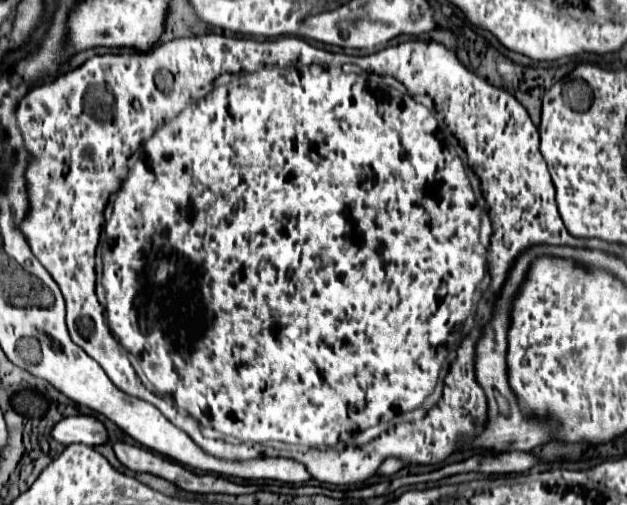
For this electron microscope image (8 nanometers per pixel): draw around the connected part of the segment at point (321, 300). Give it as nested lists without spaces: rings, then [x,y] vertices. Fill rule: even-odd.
[[[203,35],[203,37],[191,37],[191,39],[173,39],[173,41],[163,41],[163,43],[159,43],[159,45],[155,45],[155,47],[153,47],[153,51],[147,51],[147,53],[125,53],[125,55],[101,55],[101,57],[93,57],[93,59],[89,59],[89,61],[87,61],[87,63],[83,63],[83,65],[81,65],[81,67],[79,67],[79,69],[73,69],[73,71],[69,71],[69,73],[65,73],[65,75],[61,75],[61,77],[59,77],[59,79],[55,79],[55,81],[53,81],[53,83],[49,83],[49,85],[41,85],[41,87],[35,87],[35,89],[33,89],[33,91],[29,91],[29,93],[27,93],[27,95],[25,95],[25,97],[23,97],[23,101],[21,101],[21,103],[19,103],[19,109],[17,109],[17,125],[19,125],[19,129],[21,129],[21,133],[23,133],[23,139],[25,139],[25,145],[27,145],[27,151],[29,151],[29,153],[31,153],[31,161],[41,161],[41,163],[43,163],[43,161],[47,161],[47,165],[53,165],[53,167],[51,167],[51,169],[53,169],[53,171],[55,171],[55,169],[57,169],[57,175],[25,175],[25,179],[27,179],[27,193],[29,193],[29,203],[31,203],[31,207],[29,207],[29,215],[27,215],[27,219],[25,219],[25,221],[23,221],[23,223],[21,223],[21,231],[23,231],[23,233],[25,233],[25,237],[27,237],[27,241],[29,241],[29,245],[31,245],[31,249],[33,249],[33,255],[35,255],[35,257],[37,257],[37,259],[39,259],[39,263],[41,263],[41,265],[43,265],[43,267],[45,267],[45,269],[47,269],[47,271],[49,271],[49,273],[51,273],[51,277],[53,277],[53,279],[55,279],[55,283],[57,283],[57,285],[59,285],[59,287],[61,287],[61,293],[63,293],[63,297],[65,297],[65,303],[67,303],[67,327],[69,327],[69,335],[71,335],[71,339],[73,339],[73,343],[77,343],[77,345],[79,345],[79,347],[81,347],[81,349],[83,349],[83,351],[85,351],[85,353],[87,353],[87,355],[89,355],[89,357],[93,357],[93,359],[95,359],[95,361],[97,361],[97,363],[99,363],[99,365],[101,365],[101,367],[103,367],[103,371],[105,371],[105,373],[107,373],[107,377],[109,377],[109,379],[111,379],[111,381],[113,381],[113,385],[115,385],[115,387],[119,387],[119,389],[121,389],[121,391],[125,391],[125,393],[129,393],[129,395],[135,395],[135,397],[139,397],[139,399],[145,399],[145,401],[149,401],[149,403],[153,403],[153,405],[155,405],[155,407],[157,407],[157,408],[158,408],[158,409],[161,409],[161,411],[163,411],[163,413],[165,413],[165,415],[167,415],[167,417],[169,417],[169,420],[170,420],[170,421],[171,421],[171,419],[173,419],[173,417],[175,417],[175,413],[173,413],[173,411],[175,411],[175,409],[179,409],[179,411],[181,411],[181,413],[185,413],[185,415],[189,415],[189,417],[191,417],[191,419],[195,419],[195,421],[197,421],[197,427],[195,427],[195,429],[191,429],[191,431],[189,431],[189,433],[188,433],[188,434],[189,434],[189,435],[190,435],[190,437],[191,437],[191,439],[193,439],[193,441],[195,441],[195,443],[197,443],[197,445],[199,445],[199,447],[201,447],[201,449],[203,449],[203,451],[205,451],[205,453],[209,453],[209,455],[217,455],[217,457],[223,457],[223,459],[239,459],[239,461],[245,461],[245,459],[253,459],[253,457],[285,457],[285,458],[290,458],[290,459],[295,459],[295,460],[296,460],[296,461],[299,461],[299,462],[300,462],[300,463],[303,463],[303,464],[304,464],[304,465],[305,465],[305,466],[306,466],[306,467],[307,467],[307,470],[308,470],[308,471],[309,471],[309,473],[310,473],[310,475],[311,475],[311,476],[312,476],[312,478],[314,478],[314,479],[317,479],[317,481],[323,481],[323,483],[333,483],[333,485],[361,485],[361,483],[365,483],[365,481],[367,481],[367,479],[371,479],[371,477],[373,477],[373,475],[375,475],[375,471],[377,471],[377,467],[379,467],[379,465],[381,465],[381,461],[383,461],[383,459],[387,459],[387,457],[391,457],[391,455],[393,455],[393,457],[401,457],[401,459],[405,459],[405,461],[407,461],[407,463],[409,463],[409,465],[429,465],[429,463],[441,463],[441,461],[445,461],[445,459],[447,459],[447,457],[449,457],[449,455],[451,455],[451,453],[453,453],[453,451],[455,451],[455,449],[457,449],[457,447],[459,447],[459,443],[461,443],[461,441],[469,441],[469,439],[473,439],[473,437],[477,437],[477,435],[479,435],[479,433],[481,433],[481,431],[483,431],[483,429],[485,429],[485,425],[487,425],[487,399],[485,399],[485,393],[483,393],[483,389],[481,389],[481,387],[479,387],[479,385],[477,385],[477,381],[475,381],[475,370],[474,370],[474,358],[475,358],[475,347],[476,347],[476,343],[477,343],[477,341],[478,341],[478,340],[479,340],[479,339],[480,339],[480,337],[481,337],[481,333],[482,333],[482,331],[481,331],[481,330],[482,330],[482,329],[483,329],[483,327],[484,327],[484,326],[485,326],[485,325],[486,325],[486,324],[487,324],[487,322],[489,322],[489,319],[491,319],[491,311],[493,311],[493,303],[495,303],[495,299],[497,299],[497,298],[498,298],[498,296],[499,296],[499,294],[500,294],[500,292],[501,292],[501,288],[502,288],[502,286],[503,286],[503,281],[505,281],[505,277],[507,277],[507,273],[509,273],[509,267],[511,267],[511,265],[513,265],[513,259],[515,259],[515,257],[517,257],[517,255],[519,255],[519,253],[521,253],[521,251],[523,251],[523,249],[527,249],[527,247],[529,247],[529,245],[537,245],[537,243],[549,243],[549,245],[573,245],[573,247],[593,247],[593,249],[603,249],[603,251],[607,251],[607,253],[611,253],[611,251],[609,251],[609,243],[605,243],[605,241],[603,241],[603,239],[573,239],[573,237],[571,237],[571,235],[569,235],[569,231],[565,231],[565,225],[563,225],[563,223],[561,223],[561,217],[559,217],[559,211],[557,211],[557,203],[555,203],[555,187],[553,187],[553,183],[551,183],[551,175],[549,175],[549,171],[547,171],[547,165],[545,165],[545,161],[543,161],[543,155],[541,155],[541,151],[539,151],[539,131],[537,131],[537,127],[535,127],[535,125],[533,125],[533,121],[531,121],[531,119],[529,119],[529,115],[527,115],[527,111],[525,111],[525,107],[523,107],[523,105],[521,105],[521,103],[519,103],[519,101],[517,101],[517,99],[515,99],[515,97],[513,97],[513,95],[511,95],[511,93],[507,93],[507,91],[503,91],[503,89],[497,89],[497,87],[493,87],[493,85],[489,85],[489,83],[487,83],[487,81],[485,81],[485,79],[481,79],[481,77],[479,77],[479,75],[475,75],[475,73],[473,73],[473,71],[469,71],[469,69],[467,69],[467,67],[465,67],[465,65],[463,65],[463,63],[461,63],[461,61],[459,61],[459,59],[457,59],[457,55],[455,55],[455,53],[453,53],[453,51],[451,51],[451,49],[447,49],[447,47],[443,47],[443,45],[441,45],[441,43],[435,43],[435,41],[429,41],[429,43],[425,43],[425,41],[405,41],[405,43],[401,43],[401,45],[395,45],[395,47],[385,47],[385,49],[381,49],[381,51],[377,51],[377,53],[373,53],[373,55],[365,55],[365,56],[362,56],[362,57],[361,57],[361,56],[350,56],[350,55],[347,55],[347,54],[345,54],[345,53],[333,53],[333,52],[329,52],[329,51],[327,51],[327,50],[324,50],[324,49],[320,49],[320,48],[317,48],[317,47],[315,47],[315,46],[313,46],[313,45],[311,45],[311,44],[310,44],[310,43],[308,43],[308,42],[307,42],[307,41],[305,41],[305,40],[304,40],[304,39],[302,39],[302,38],[299,38],[299,37],[296,37],[296,36],[280,36],[280,37],[277,37],[277,38],[273,38],[273,39],[270,39],[270,40],[268,40],[268,39],[267,39],[267,40],[265,40],[265,41],[263,41],[263,42],[261,42],[261,41],[257,41],[257,40],[254,40],[254,39],[251,39],[251,38],[246,38],[246,37],[236,37],[236,36],[231,36],[231,37],[228,37],[228,36],[225,36],[225,35]],[[225,73],[231,73],[231,75],[237,75],[237,79],[233,79],[233,81],[231,81],[231,83],[227,83],[227,85],[219,85],[219,87],[215,87],[215,85],[213,85],[213,83],[215,83],[215,79],[219,79],[219,77],[221,77],[221,75],[225,75]],[[371,73],[375,73],[375,74],[377,74],[377,75],[391,75],[391,77],[395,77],[395,79],[397,79],[397,81],[399,81],[399,83],[403,83],[403,85],[405,85],[405,87],[407,87],[407,91],[409,91],[409,89],[419,89],[419,95],[423,95],[423,93],[427,93],[427,95],[429,95],[429,97],[431,97],[431,99],[433,99],[433,105],[434,105],[434,111],[435,111],[435,115],[433,115],[433,113],[431,113],[431,111],[429,111],[429,109],[425,109],[425,107],[423,107],[423,105],[417,105],[417,103],[415,103],[415,101],[411,101],[411,99],[409,99],[409,97],[401,97],[401,99],[399,99],[399,97],[395,97],[395,93],[393,93],[393,91],[391,91],[391,89],[371,89],[371,87],[369,87],[369,83],[367,83],[367,77],[365,77],[365,75],[371,75]],[[439,131],[441,131],[441,132],[442,132],[442,133],[443,133],[443,135],[444,135],[444,137],[446,137],[446,138],[448,138],[448,137],[452,137],[452,136],[453,136],[453,137],[455,137],[455,139],[457,139],[457,141],[459,141],[459,143],[461,143],[461,147],[463,147],[463,149],[465,149],[465,152],[464,152],[464,150],[463,150],[463,149],[462,149],[462,148],[460,148],[460,149],[458,149],[458,154],[459,154],[459,155],[460,155],[460,156],[462,156],[462,157],[463,157],[463,158],[462,158],[462,159],[466,159],[466,158],[467,158],[467,163],[469,163],[469,167],[471,167],[471,169],[473,169],[473,171],[472,171],[472,170],[470,170],[470,171],[469,171],[469,172],[473,172],[473,173],[475,173],[475,175],[477,175],[477,179],[479,179],[479,189],[481,189],[481,193],[483,193],[483,196],[482,196],[482,195],[481,195],[481,194],[480,194],[480,193],[479,193],[479,192],[478,192],[478,198],[477,198],[477,200],[476,200],[476,202],[475,202],[475,193],[473,193],[473,187],[471,187],[471,183],[469,183],[469,179],[467,179],[467,167],[465,167],[465,163],[463,163],[463,161],[461,161],[461,159],[459,159],[459,155],[457,155],[457,151],[455,151],[455,147],[453,147],[453,145],[451,145],[451,143],[447,143],[447,141],[445,141],[445,139],[443,139],[443,137],[439,137]],[[143,141],[145,141],[145,151],[143,151],[143,161],[141,161],[141,157],[139,157],[139,159],[137,159],[137,163],[135,163],[135,165],[133,165],[133,169],[129,169],[129,171],[127,171],[127,177],[125,177],[125,163],[127,163],[127,159],[129,159],[129,157],[131,157],[131,155],[133,155],[133,151],[135,151],[135,149],[137,149],[137,147],[141,147],[141,143],[143,143]],[[113,191],[117,191],[117,193],[115,193],[115,201],[113,201],[113,215],[111,215],[111,219],[109,219],[109,223],[107,223],[107,225],[105,225],[105,235],[107,235],[107,243],[109,243],[109,247],[111,247],[111,249],[109,249],[109,251],[103,251],[103,285],[102,285],[102,282],[101,282],[101,283],[100,283],[100,284],[97,284],[97,285],[96,285],[96,288],[95,288],[95,251],[97,251],[97,243],[99,243],[99,235],[101,235],[101,225],[103,225],[103,213],[105,213],[105,205],[107,205],[107,201],[109,201],[109,197],[111,197],[111,193],[113,193]],[[485,203],[487,203],[487,207],[489,207],[489,215],[488,215],[488,214],[482,214],[482,215],[481,215],[481,221],[482,221],[482,222],[481,222],[481,229],[480,229],[480,242],[481,242],[481,243],[479,243],[479,213],[481,213],[481,209],[479,209],[479,207],[475,207],[475,204],[476,204],[476,205],[477,205],[477,206],[480,206],[480,207],[482,207],[482,208],[484,208],[484,209],[485,209],[485,206],[486,206],[486,204],[485,204]],[[483,246],[485,246],[485,247],[488,247],[488,246],[489,246],[489,249],[487,249],[487,267],[488,267],[488,270],[489,270],[489,275],[490,275],[490,276],[491,276],[491,284],[490,284],[490,290],[489,290],[489,291],[485,291],[485,292],[483,292],[483,293],[482,293],[482,298],[481,298],[481,300],[480,300],[480,302],[479,302],[479,303],[478,303],[478,304],[477,304],[477,311],[476,311],[476,317],[475,317],[475,322],[476,322],[476,323],[475,323],[475,327],[474,327],[474,328],[473,328],[473,329],[472,329],[472,330],[471,330],[471,328],[472,328],[472,327],[473,327],[473,326],[474,326],[474,316],[473,316],[473,315],[470,315],[470,316],[469,316],[469,317],[468,317],[468,319],[467,319],[467,315],[469,315],[469,311],[471,311],[471,307],[473,307],[473,301],[471,301],[471,299],[473,299],[473,291],[475,291],[475,287],[477,287],[477,283],[479,283],[479,281],[481,281],[481,279],[483,279],[483,275],[485,275],[485,247],[483,247]],[[106,289],[107,289],[107,317],[109,317],[109,327],[111,327],[111,330],[110,330],[110,328],[109,328],[109,327],[105,327],[105,323],[107,323],[107,321],[105,321],[105,311],[104,311],[104,310],[105,310],[105,308],[104,308],[104,306],[103,306],[103,305],[101,305],[101,303],[100,303],[100,302],[104,302],[104,303],[106,303]],[[457,331],[458,331],[458,332],[459,332],[459,333],[464,333],[464,334],[465,334],[465,333],[468,333],[468,334],[467,334],[467,335],[465,335],[465,336],[464,336],[464,338],[463,338],[463,340],[462,340],[462,341],[461,341],[461,343],[460,343],[460,344],[459,344],[459,346],[458,346],[458,348],[457,348],[457,359],[455,359],[455,358],[452,358],[452,357],[455,357],[455,356],[454,356],[454,355],[455,355],[455,354],[454,354],[454,351],[455,351],[455,349],[456,349],[456,346],[455,346],[455,345],[447,345],[447,343],[449,343],[449,341],[451,341],[451,339],[457,339],[457,337],[459,337],[459,335],[457,335]],[[445,347],[447,347],[447,351],[448,351],[448,353],[449,353],[449,354],[448,354],[448,358],[447,358],[447,362],[451,362],[451,361],[453,361],[453,360],[454,360],[454,359],[455,359],[455,361],[453,361],[453,363],[451,363],[451,367],[449,367],[449,373],[447,373],[447,376],[446,376],[446,377],[445,377],[445,379],[444,379],[444,389],[443,389],[443,392],[442,392],[442,396],[441,396],[441,398],[440,398],[440,400],[439,400],[439,402],[438,402],[438,403],[437,403],[437,407],[433,407],[433,408],[432,408],[432,409],[430,409],[430,410],[429,410],[429,411],[427,411],[427,412],[426,412],[426,413],[425,413],[425,414],[423,414],[423,415],[420,415],[420,412],[421,412],[421,411],[420,411],[420,410],[422,410],[422,409],[418,409],[418,410],[413,410],[413,411],[402,411],[402,410],[400,410],[400,409],[399,409],[399,403],[401,403],[401,401],[405,401],[405,403],[409,403],[409,409],[417,409],[417,407],[421,407],[421,405],[423,405],[423,399],[425,399],[425,397],[427,397],[427,395],[429,395],[429,393],[431,393],[431,391],[433,391],[433,389],[435,389],[435,385],[437,385],[437,379],[439,379],[439,371],[441,371],[441,365],[443,365],[443,361],[445,361],[445,355],[447,355],[447,351],[445,351]]]

